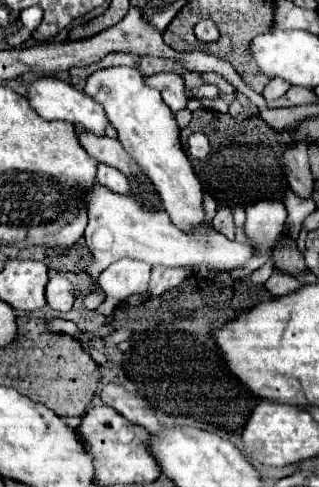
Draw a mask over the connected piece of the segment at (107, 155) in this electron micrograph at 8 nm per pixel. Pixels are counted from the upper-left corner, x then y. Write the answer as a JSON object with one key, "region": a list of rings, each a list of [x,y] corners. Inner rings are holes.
{"region":[[[75,125],[75,131],[77,131],[77,137],[79,137],[79,133],[81,133],[79,143],[81,143],[81,147],[83,147],[91,157],[95,157],[95,159],[101,161],[101,163],[113,165],[115,169],[119,169],[119,171],[125,173],[125,175],[137,173],[135,161],[131,161],[129,153],[121,147],[119,139],[99,137],[99,135],[95,135],[95,133],[87,133],[87,129],[79,129],[79,125]]]}

